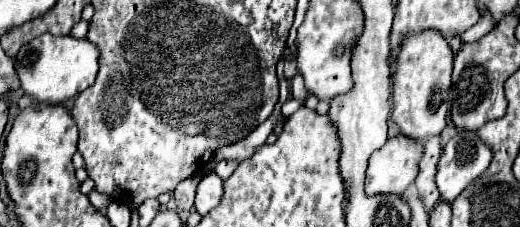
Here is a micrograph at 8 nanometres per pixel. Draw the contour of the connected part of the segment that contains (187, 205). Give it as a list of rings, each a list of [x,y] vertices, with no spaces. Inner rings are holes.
[[[193,175],[193,177],[181,181],[181,183],[175,187],[173,197],[175,197],[177,205],[179,205],[183,211],[191,211],[191,209],[193,209],[193,199],[195,199],[197,183],[199,183],[199,177]]]

